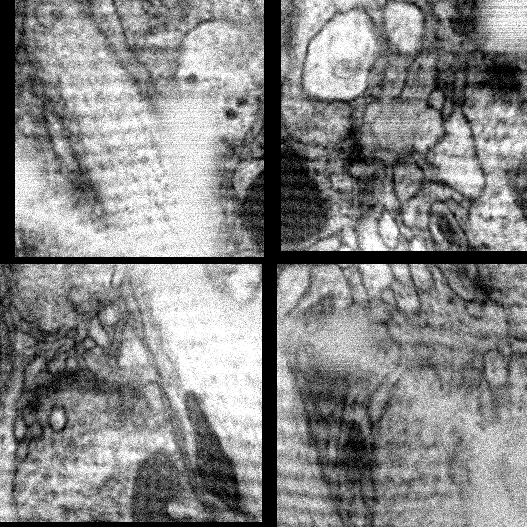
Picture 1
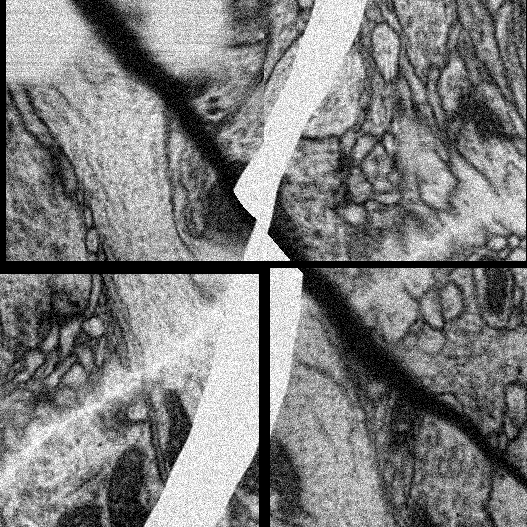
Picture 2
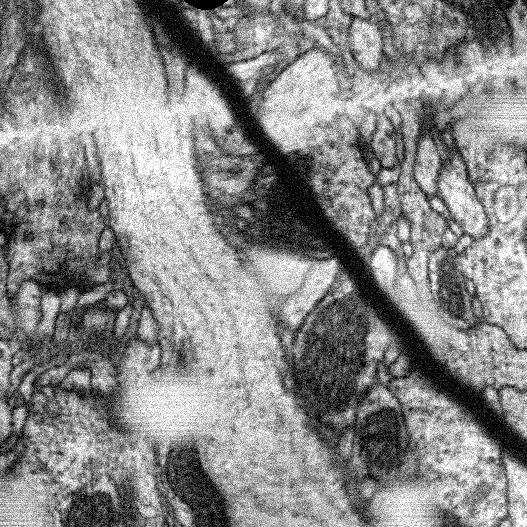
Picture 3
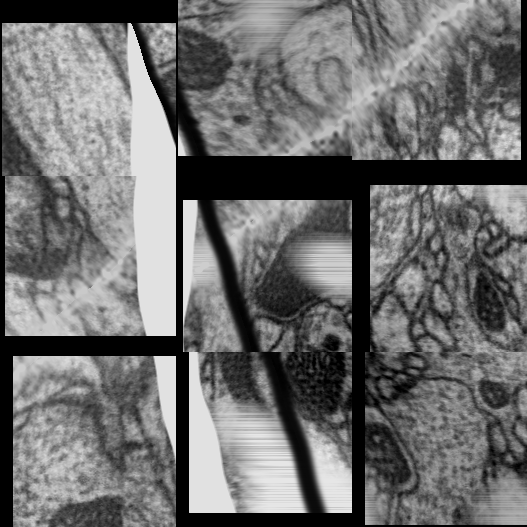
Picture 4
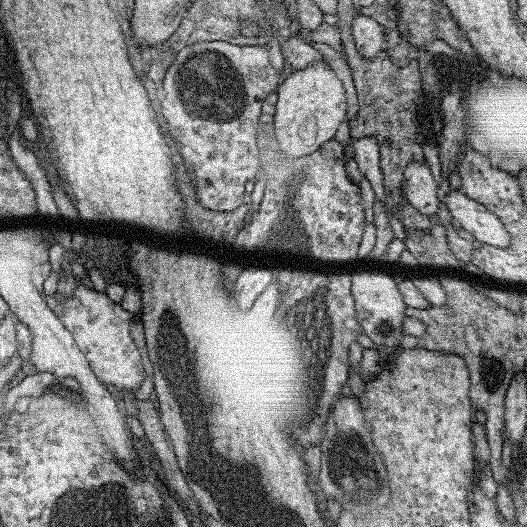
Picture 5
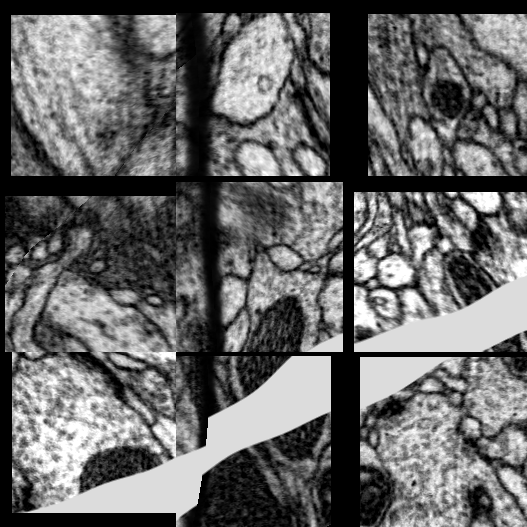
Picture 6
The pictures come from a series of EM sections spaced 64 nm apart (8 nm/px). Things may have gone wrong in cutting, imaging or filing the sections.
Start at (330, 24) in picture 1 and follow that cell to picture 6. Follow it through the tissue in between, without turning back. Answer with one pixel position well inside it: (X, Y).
(257, 60)

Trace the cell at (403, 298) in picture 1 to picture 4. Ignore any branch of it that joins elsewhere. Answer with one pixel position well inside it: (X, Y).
(431, 347)

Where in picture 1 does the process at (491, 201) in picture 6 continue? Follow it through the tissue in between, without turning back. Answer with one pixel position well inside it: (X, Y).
(452, 154)

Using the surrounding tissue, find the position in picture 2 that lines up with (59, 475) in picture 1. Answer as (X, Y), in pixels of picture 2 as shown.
(46, 471)

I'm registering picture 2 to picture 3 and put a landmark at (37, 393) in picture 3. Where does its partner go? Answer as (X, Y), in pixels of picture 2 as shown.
(20, 416)

